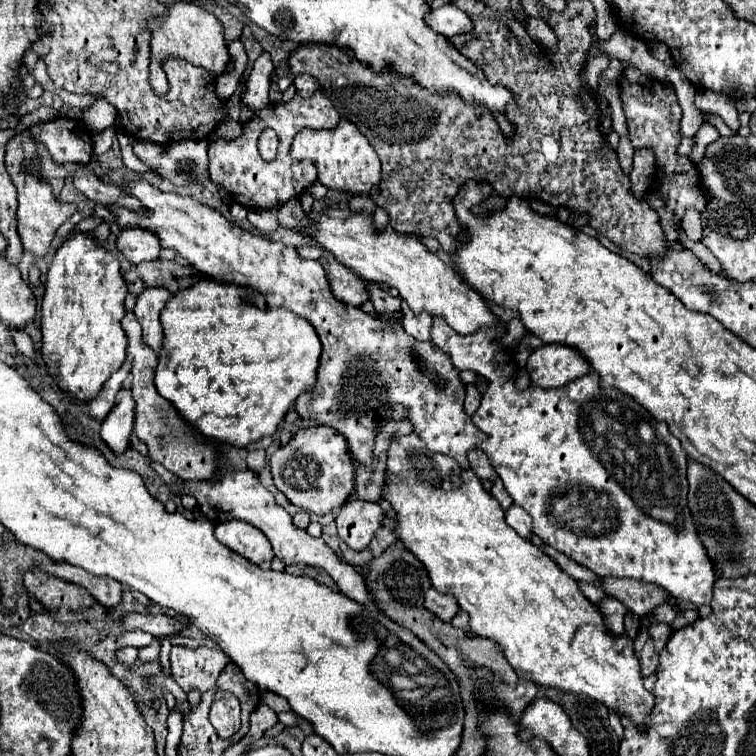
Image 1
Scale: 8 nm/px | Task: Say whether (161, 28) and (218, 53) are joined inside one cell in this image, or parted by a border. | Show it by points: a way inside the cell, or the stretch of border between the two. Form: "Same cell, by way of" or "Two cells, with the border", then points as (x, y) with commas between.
Same cell, by way of (193, 32)

